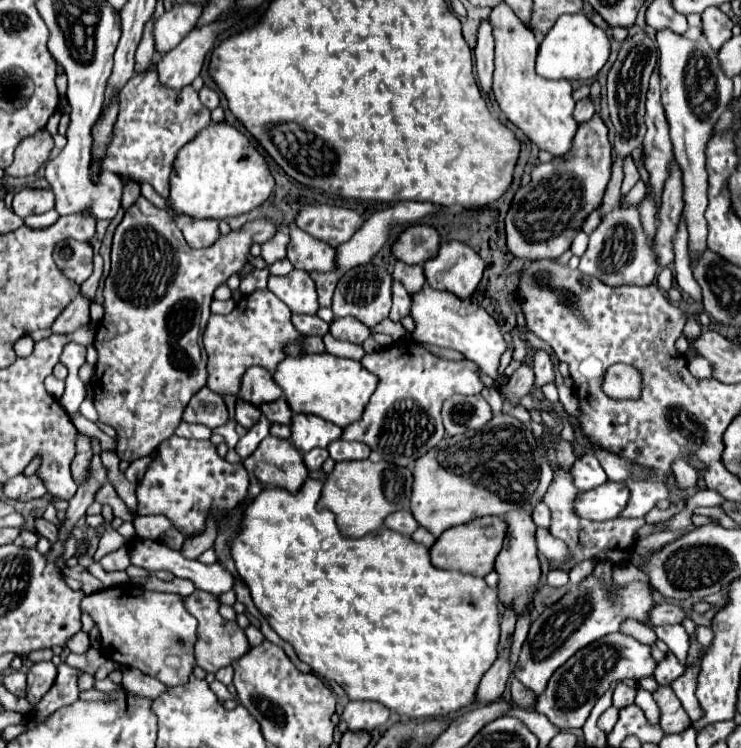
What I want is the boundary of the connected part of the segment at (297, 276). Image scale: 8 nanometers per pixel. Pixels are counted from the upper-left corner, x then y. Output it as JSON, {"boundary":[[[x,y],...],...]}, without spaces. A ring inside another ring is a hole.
{"boundary":[[[294,269],[286,276],[271,275],[267,289],[275,293],[292,312],[317,315],[319,311],[315,283],[303,270]]]}

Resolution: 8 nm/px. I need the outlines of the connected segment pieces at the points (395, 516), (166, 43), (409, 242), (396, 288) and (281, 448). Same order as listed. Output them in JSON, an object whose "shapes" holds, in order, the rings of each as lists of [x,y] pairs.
{"shapes":[[[[395,511],[395,513],[387,515],[385,527],[393,529],[393,531],[399,531],[403,535],[411,535],[419,527],[419,523],[413,519],[413,515],[409,511]]],[[[175,3],[171,11],[165,11],[153,29],[155,35],[155,49],[159,53],[167,53],[173,47],[181,43],[181,39],[197,25],[201,13],[203,13],[203,3]]],[[[411,225],[391,245],[391,253],[397,261],[407,265],[423,265],[427,259],[437,255],[439,241],[441,237],[433,227]]],[[[393,281],[393,307],[391,307],[391,319],[401,321],[411,311],[411,295],[403,289],[401,283]]],[[[267,437],[259,449],[243,461],[249,475],[257,477],[263,485],[277,485],[289,493],[301,489],[307,479],[303,455],[291,447],[287,439]]]]}

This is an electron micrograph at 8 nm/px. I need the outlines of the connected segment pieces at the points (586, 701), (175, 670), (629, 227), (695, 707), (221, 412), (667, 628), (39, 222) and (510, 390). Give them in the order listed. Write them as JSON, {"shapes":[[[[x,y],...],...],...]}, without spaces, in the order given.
{"shapes":[[[[621,631],[611,633],[591,643],[591,647],[583,647],[583,651],[575,655],[575,659],[567,661],[567,667],[559,667],[559,671],[555,671],[551,683],[537,699],[537,711],[547,715],[549,721],[561,729],[579,729],[583,727],[597,699],[615,681],[623,681],[623,679],[641,681],[643,677],[651,677],[655,667],[657,661],[653,659],[649,645],[643,645],[631,635],[625,635]]],[[[115,585],[85,595],[81,609],[99,625],[101,647],[107,659],[141,669],[145,675],[151,675],[169,687],[183,685],[189,679],[195,665],[193,645],[197,621],[185,611],[179,595],[147,591],[135,585]]],[[[619,205],[615,211],[611,211],[611,215],[603,217],[599,227],[589,235],[589,247],[581,257],[579,271],[591,277],[601,277],[607,285],[649,287],[657,275],[651,243],[653,239],[647,239],[647,235],[643,235],[643,229],[639,227],[637,207],[621,209]]],[[[703,651],[699,655],[699,661],[691,667],[685,669],[685,673],[677,679],[677,683],[671,687],[677,697],[681,699],[685,711],[689,713],[691,719],[699,719],[701,715],[701,707],[697,703],[697,697],[695,697],[695,689],[697,689],[697,677],[699,677],[699,671],[701,671],[701,657],[703,657]]],[[[203,387],[199,393],[193,395],[191,403],[187,405],[187,411],[183,413],[183,421],[187,423],[201,423],[209,429],[225,425],[229,419],[227,405],[223,403],[223,397],[215,391]]],[[[657,625],[653,627],[655,635],[665,641],[671,649],[671,653],[679,659],[681,665],[687,665],[687,653],[689,653],[689,635],[681,625]]],[[[51,209],[51,211],[43,213],[43,215],[29,215],[29,217],[25,217],[23,221],[25,221],[25,225],[31,227],[31,229],[47,229],[47,227],[51,227],[57,219],[59,219],[57,211]]],[[[523,363],[523,365],[511,375],[511,383],[509,383],[507,387],[503,387],[503,393],[505,393],[505,397],[507,397],[513,405],[517,405],[519,397],[527,395],[527,393],[533,389],[533,381],[535,381],[533,369],[531,369],[527,363]]]]}

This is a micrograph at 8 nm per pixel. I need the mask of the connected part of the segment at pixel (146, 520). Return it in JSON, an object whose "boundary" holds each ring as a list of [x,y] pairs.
{"boundary":[[[137,515],[133,519],[133,527],[135,527],[137,537],[141,537],[141,539],[157,539],[167,529],[171,529],[171,525],[167,523],[167,519],[159,517],[159,515],[157,517],[141,517],[141,515]]]}

